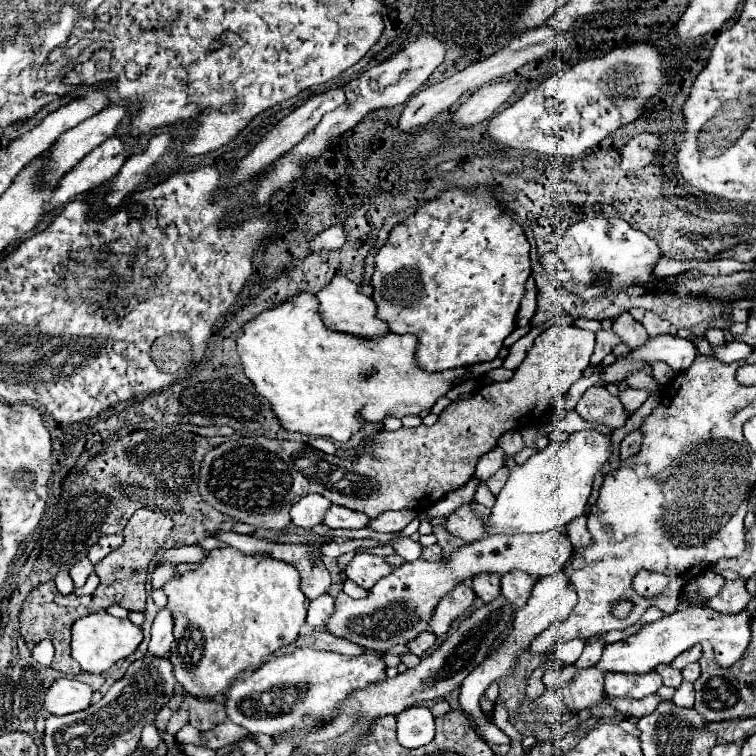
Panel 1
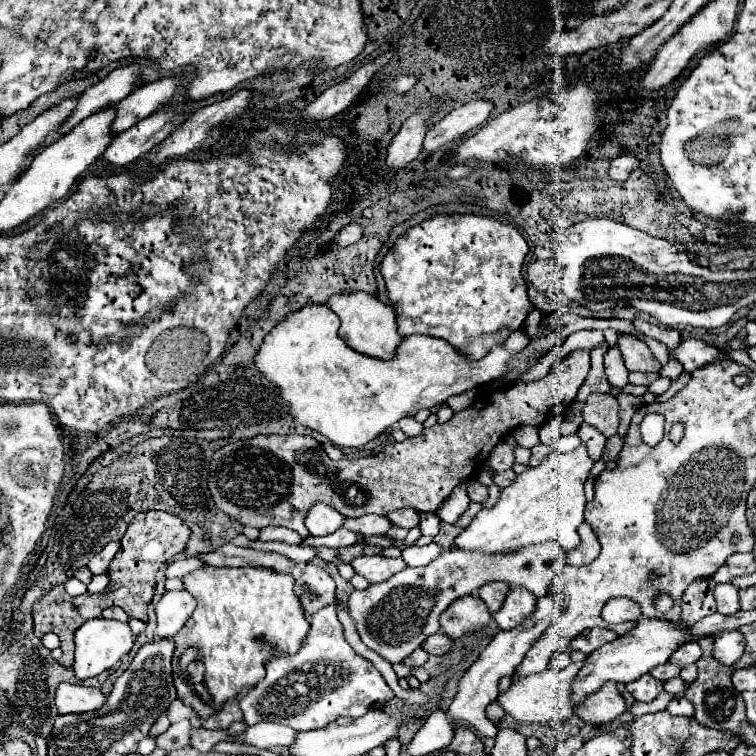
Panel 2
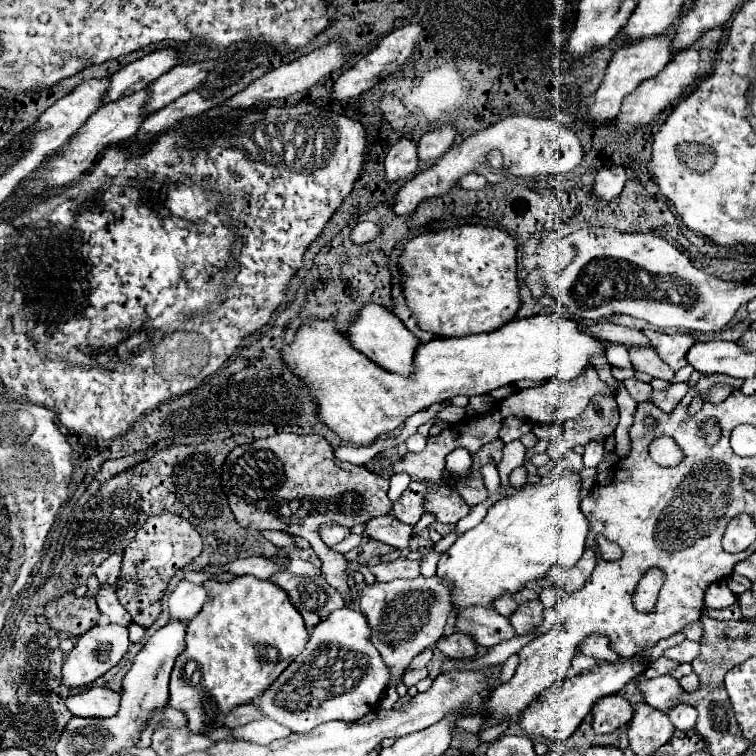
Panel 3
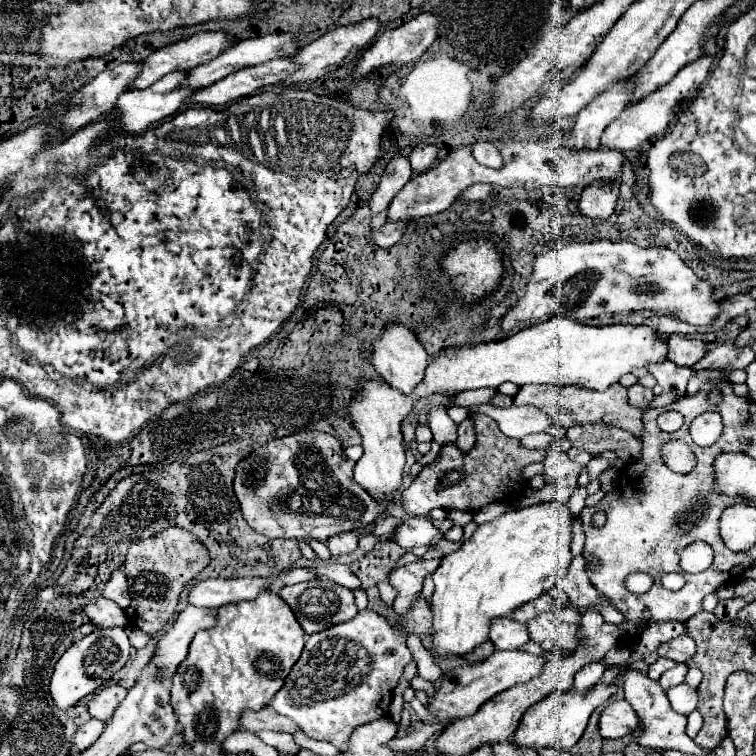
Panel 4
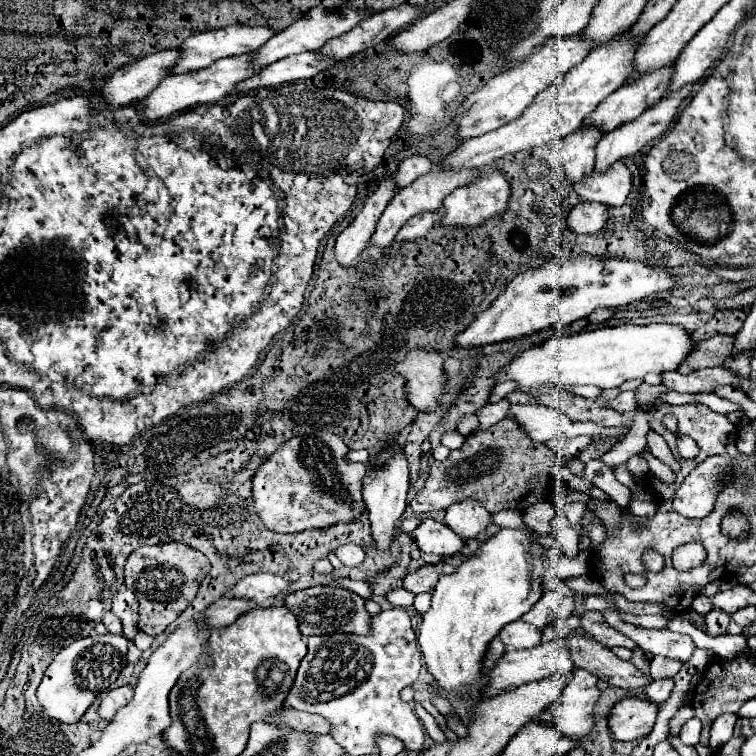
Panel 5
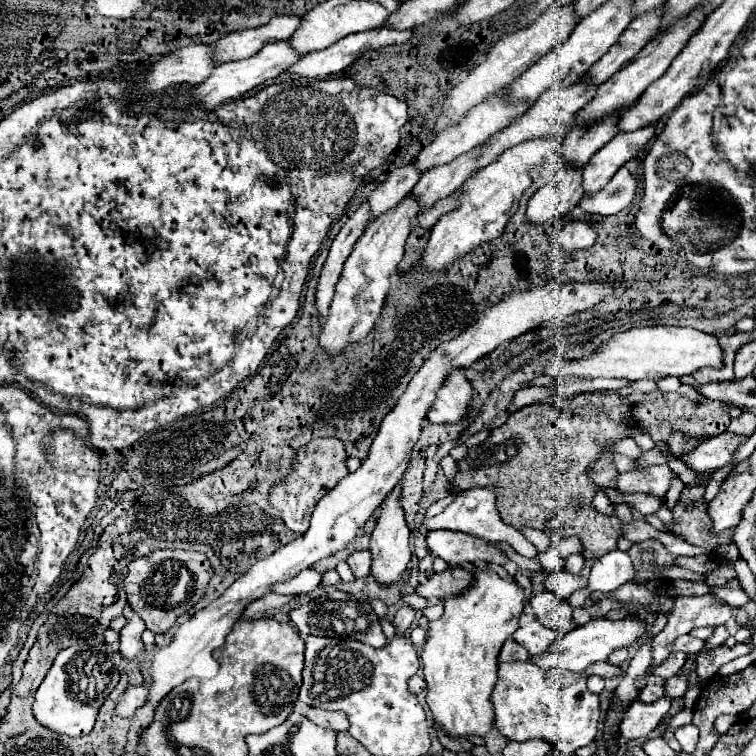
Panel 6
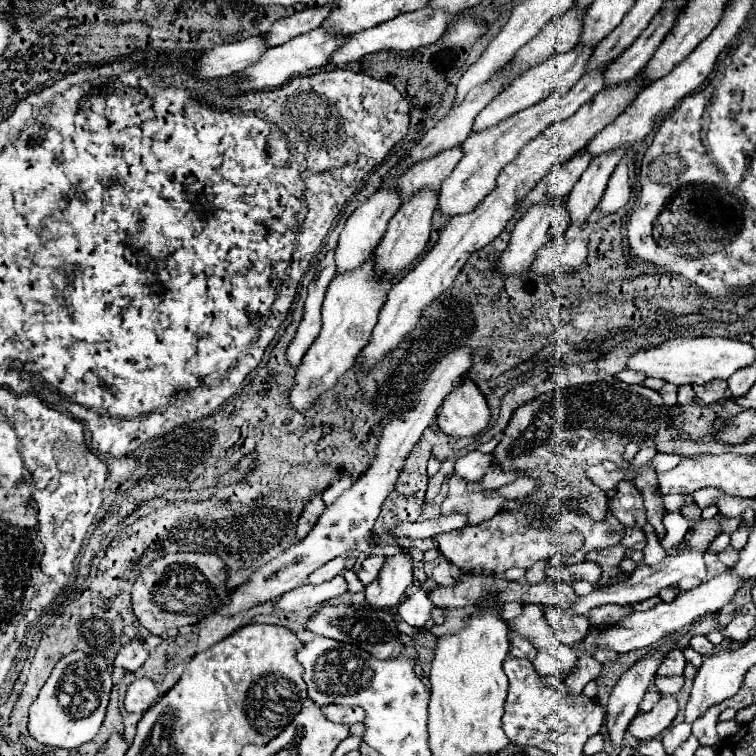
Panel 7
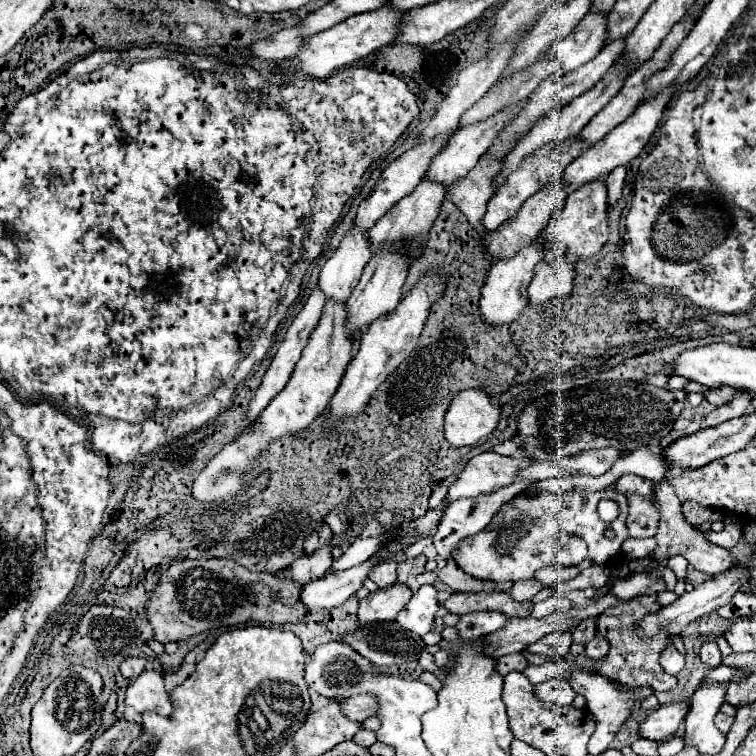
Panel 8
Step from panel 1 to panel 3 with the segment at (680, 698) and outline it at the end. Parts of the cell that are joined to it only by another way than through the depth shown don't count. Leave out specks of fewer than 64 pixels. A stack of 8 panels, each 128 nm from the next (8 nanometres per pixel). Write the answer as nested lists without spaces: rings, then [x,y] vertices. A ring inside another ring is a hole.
[[[680,704],[680,708],[672,708],[672,712],[668,716],[670,716],[674,728],[680,728],[682,732],[688,732],[688,730],[694,728],[698,712],[690,704]]]

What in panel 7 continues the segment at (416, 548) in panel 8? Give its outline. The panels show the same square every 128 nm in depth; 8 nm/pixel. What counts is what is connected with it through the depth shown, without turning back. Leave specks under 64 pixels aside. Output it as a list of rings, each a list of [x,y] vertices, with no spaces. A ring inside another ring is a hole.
[[[460,348],[456,352],[450,352],[448,356],[444,356],[444,360],[440,360],[440,364],[436,364],[436,368],[432,370],[432,376],[428,376],[422,392],[420,392],[420,400],[416,404],[416,408],[412,408],[412,412],[406,412],[404,416],[392,420],[380,438],[378,444],[378,456],[372,462],[372,466],[368,468],[368,472],[358,478],[354,482],[352,488],[348,488],[334,506],[326,506],[324,514],[320,516],[320,520],[316,522],[316,526],[312,528],[312,532],[298,544],[294,544],[292,548],[284,550],[276,560],[270,560],[268,564],[264,564],[264,568],[260,568],[256,574],[250,576],[248,582],[244,582],[242,586],[236,588],[236,592],[232,594],[232,600],[228,606],[224,606],[220,610],[222,616],[232,616],[236,612],[244,612],[250,610],[258,604],[264,604],[272,598],[278,598],[302,584],[306,584],[308,576],[312,572],[316,572],[320,566],[324,566],[326,562],[330,562],[332,558],[338,556],[356,556],[356,558],[364,558],[368,555],[393,556],[399,554],[403,549],[397,545],[384,546],[368,546],[368,536],[372,532],[374,520],[380,514],[380,506],[386,498],[388,492],[394,490],[396,478],[404,466],[406,456],[410,454],[410,450],[414,448],[414,444],[420,440],[424,428],[428,424],[432,424],[436,420],[436,410],[442,404],[442,400],[454,390],[454,386],[460,382],[460,378],[464,376],[464,372],[470,368],[470,352],[468,348]]]

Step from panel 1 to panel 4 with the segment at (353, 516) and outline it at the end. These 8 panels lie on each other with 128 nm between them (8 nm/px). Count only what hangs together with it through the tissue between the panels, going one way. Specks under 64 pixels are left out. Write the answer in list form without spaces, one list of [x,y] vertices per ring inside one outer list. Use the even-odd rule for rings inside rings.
[[[408,516],[402,526],[396,528],[392,540],[406,550],[412,550],[416,546],[432,548],[438,540],[442,540],[442,532],[432,524],[428,516]]]

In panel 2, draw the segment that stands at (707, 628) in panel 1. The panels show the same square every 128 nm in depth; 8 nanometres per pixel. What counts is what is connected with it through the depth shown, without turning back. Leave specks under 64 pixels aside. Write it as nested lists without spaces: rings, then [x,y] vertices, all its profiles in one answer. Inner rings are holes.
[[[640,618],[636,628],[632,628],[632,632],[628,632],[624,636],[618,636],[614,642],[604,644],[602,648],[598,648],[596,652],[592,652],[586,658],[586,664],[580,668],[578,676],[572,682],[572,694],[570,694],[572,708],[582,704],[586,700],[586,696],[594,694],[606,682],[628,684],[628,682],[634,682],[640,676],[648,674],[654,666],[660,666],[660,664],[668,662],[670,654],[682,642],[686,642],[690,638],[692,638],[690,630],[684,632],[680,628],[668,628],[668,624],[664,624],[664,620],[644,620],[644,618]],[[726,630],[714,634],[713,654],[716,660],[724,662],[724,666],[736,664],[744,654],[744,636],[738,630]]]

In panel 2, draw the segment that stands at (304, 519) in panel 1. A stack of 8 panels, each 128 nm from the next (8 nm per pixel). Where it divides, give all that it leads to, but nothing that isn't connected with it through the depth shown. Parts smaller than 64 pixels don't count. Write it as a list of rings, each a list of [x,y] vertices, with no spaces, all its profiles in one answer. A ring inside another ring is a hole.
[[[316,504],[308,512],[306,528],[312,536],[328,536],[336,532],[342,526],[342,522],[344,518],[334,508],[328,508],[326,504]]]

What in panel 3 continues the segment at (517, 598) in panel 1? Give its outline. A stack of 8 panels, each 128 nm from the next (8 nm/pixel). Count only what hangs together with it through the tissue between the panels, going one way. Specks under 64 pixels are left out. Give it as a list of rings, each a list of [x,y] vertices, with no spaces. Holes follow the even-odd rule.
[[[538,600],[522,604],[510,618],[518,634],[536,634],[536,636],[538,636],[536,628],[542,624],[542,620],[544,620],[544,606]]]

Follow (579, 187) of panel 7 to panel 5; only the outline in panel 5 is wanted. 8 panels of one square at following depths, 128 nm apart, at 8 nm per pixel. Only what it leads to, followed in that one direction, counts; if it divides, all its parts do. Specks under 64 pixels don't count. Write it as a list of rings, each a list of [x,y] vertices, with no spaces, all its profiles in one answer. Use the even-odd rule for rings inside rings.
[[[684,88],[684,92],[680,92],[680,96],[668,96],[668,100],[660,100],[652,108],[648,108],[648,112],[644,112],[640,116],[640,120],[632,120],[632,124],[624,124],[624,128],[616,128],[616,132],[612,132],[608,136],[602,136],[602,140],[596,144],[596,164],[594,164],[594,170],[602,174],[614,162],[618,162],[622,158],[628,158],[628,156],[632,156],[636,152],[640,152],[648,142],[660,138],[666,132],[666,128],[670,126],[670,122],[674,120],[680,102],[686,96],[690,96],[690,92],[692,92],[692,88]]]

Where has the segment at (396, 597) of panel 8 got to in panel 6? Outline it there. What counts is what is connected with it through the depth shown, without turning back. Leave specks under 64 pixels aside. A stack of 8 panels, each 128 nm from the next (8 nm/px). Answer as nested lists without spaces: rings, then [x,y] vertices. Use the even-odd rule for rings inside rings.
[[[396,486],[392,490],[392,496],[388,496],[388,500],[380,506],[380,516],[376,520],[376,528],[374,528],[372,536],[370,536],[372,576],[382,586],[402,582],[404,576],[406,576],[406,570],[410,568],[410,560],[412,560],[412,552],[410,552],[410,546],[408,546],[410,530],[408,530],[408,526],[404,522],[404,514],[402,514],[402,508],[398,504],[398,496],[400,496],[400,486]]]

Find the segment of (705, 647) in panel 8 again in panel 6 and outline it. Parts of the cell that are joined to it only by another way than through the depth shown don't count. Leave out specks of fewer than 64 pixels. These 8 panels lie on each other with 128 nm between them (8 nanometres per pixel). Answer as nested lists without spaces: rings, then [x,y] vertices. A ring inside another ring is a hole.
[[[686,634],[686,636],[680,636],[680,638],[672,644],[672,650],[674,650],[674,652],[686,652],[686,654],[698,654],[698,652],[704,650],[704,646],[706,646],[704,640],[698,640],[698,638]]]

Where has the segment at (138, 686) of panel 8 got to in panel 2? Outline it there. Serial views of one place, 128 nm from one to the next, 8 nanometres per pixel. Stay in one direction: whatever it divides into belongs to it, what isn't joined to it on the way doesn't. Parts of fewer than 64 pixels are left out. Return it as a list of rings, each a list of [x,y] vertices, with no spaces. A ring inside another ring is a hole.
[[[60,684],[56,690],[56,706],[60,714],[82,714],[98,710],[106,704],[100,688],[86,688],[82,684]]]

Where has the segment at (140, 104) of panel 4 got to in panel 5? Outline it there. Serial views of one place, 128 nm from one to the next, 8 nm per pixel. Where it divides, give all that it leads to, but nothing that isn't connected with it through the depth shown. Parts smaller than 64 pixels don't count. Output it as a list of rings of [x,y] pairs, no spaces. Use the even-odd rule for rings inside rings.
[[[240,54],[240,56],[222,58],[216,64],[208,66],[208,68],[202,68],[198,72],[168,76],[168,80],[164,80],[164,84],[160,84],[160,88],[156,88],[152,92],[152,96],[148,96],[146,100],[142,100],[140,104],[144,106],[144,114],[146,114],[148,120],[170,118],[172,114],[188,110],[190,106],[222,102],[222,98],[226,98],[228,94],[232,94],[240,82],[244,82],[246,78],[256,76],[260,70],[262,68],[254,68],[254,56],[252,54]]]

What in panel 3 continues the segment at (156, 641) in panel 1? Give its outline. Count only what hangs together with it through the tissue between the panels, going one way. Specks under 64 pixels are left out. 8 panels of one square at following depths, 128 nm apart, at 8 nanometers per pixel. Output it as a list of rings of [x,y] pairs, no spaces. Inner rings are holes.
[[[180,582],[168,598],[170,616],[174,620],[190,620],[202,610],[202,606],[208,600],[210,600],[210,592],[202,584]]]

